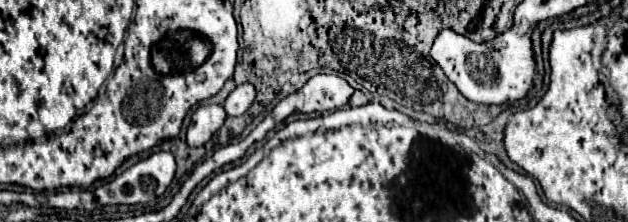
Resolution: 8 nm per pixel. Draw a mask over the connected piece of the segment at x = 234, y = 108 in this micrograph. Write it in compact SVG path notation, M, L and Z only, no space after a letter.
M241 84L237 86L225 100L225 110L229 116L241 116L249 110L249 106L255 100L255 88L253 84Z

